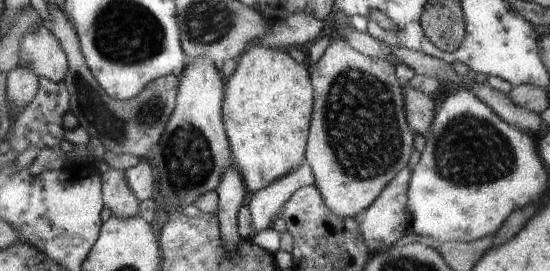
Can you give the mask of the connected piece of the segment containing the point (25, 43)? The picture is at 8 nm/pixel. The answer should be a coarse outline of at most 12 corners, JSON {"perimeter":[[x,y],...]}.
{"perimeter":[[43,22],[20,38],[19,65],[58,83],[70,64]]}

